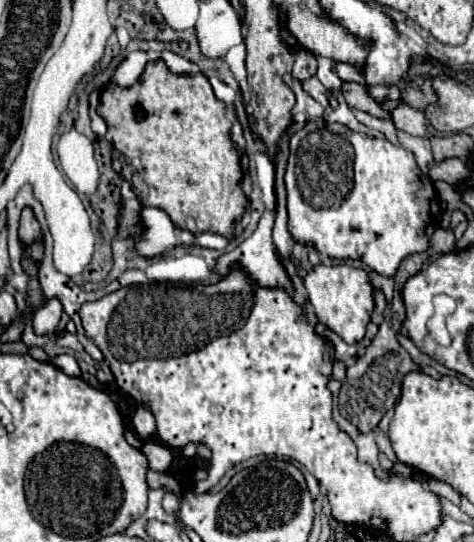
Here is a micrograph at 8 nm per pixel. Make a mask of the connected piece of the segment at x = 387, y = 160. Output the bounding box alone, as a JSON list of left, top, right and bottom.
[284,120,440,276]

